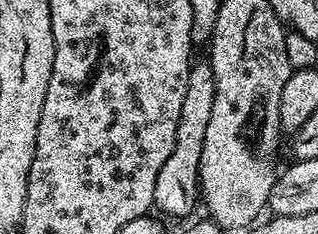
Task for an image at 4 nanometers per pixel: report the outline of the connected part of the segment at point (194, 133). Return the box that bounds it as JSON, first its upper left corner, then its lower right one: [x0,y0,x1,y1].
[154,61,216,218]

